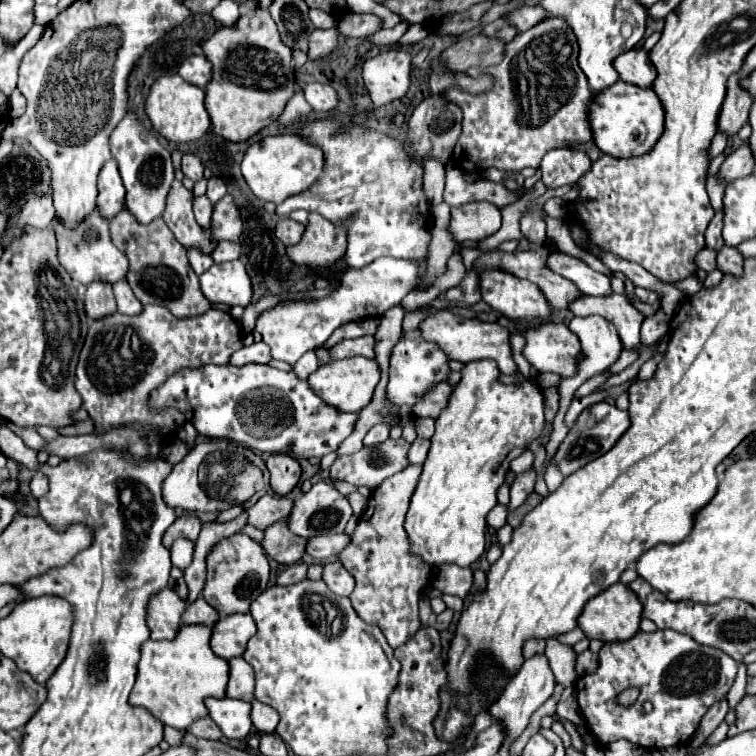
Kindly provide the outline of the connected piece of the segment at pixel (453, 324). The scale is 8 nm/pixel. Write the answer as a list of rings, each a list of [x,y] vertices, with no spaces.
[[[438,310],[436,314],[426,316],[420,322],[420,332],[422,332],[424,340],[438,344],[450,360],[458,360],[458,362],[466,364],[472,360],[490,358],[498,364],[502,374],[516,372],[516,364],[512,360],[512,352],[510,352],[510,344],[508,344],[510,334],[498,322],[484,322],[480,318],[464,318],[460,314],[452,314],[450,310]]]

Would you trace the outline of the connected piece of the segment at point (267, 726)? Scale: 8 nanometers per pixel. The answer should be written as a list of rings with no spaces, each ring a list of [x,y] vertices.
[[[252,702],[252,710],[250,717],[254,726],[263,733],[273,733],[274,728],[278,725],[278,712],[268,706],[268,704],[262,704],[262,702]]]

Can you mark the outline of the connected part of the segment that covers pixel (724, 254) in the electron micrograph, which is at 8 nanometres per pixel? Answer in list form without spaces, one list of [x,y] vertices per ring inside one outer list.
[[[724,246],[724,248],[718,252],[716,268],[718,268],[722,274],[742,276],[742,270],[744,270],[744,258],[742,258],[742,254],[738,252],[738,248]]]

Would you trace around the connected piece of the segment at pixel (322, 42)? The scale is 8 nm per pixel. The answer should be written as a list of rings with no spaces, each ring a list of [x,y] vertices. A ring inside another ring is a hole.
[[[316,28],[310,34],[310,44],[308,44],[310,60],[318,60],[318,58],[328,56],[330,52],[334,52],[336,46],[338,46],[336,38],[338,38],[338,30],[336,28],[328,28],[328,30]]]

